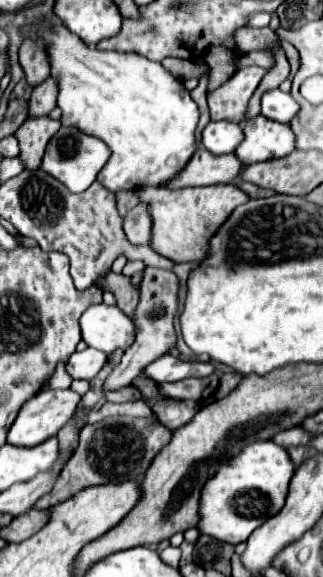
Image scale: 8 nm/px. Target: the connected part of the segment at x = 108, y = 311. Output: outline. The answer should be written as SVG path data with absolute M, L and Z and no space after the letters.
M104 302L90 306L80 318L80 328L82 340L106 354L118 346L134 344L134 324L118 306L106 306Z

